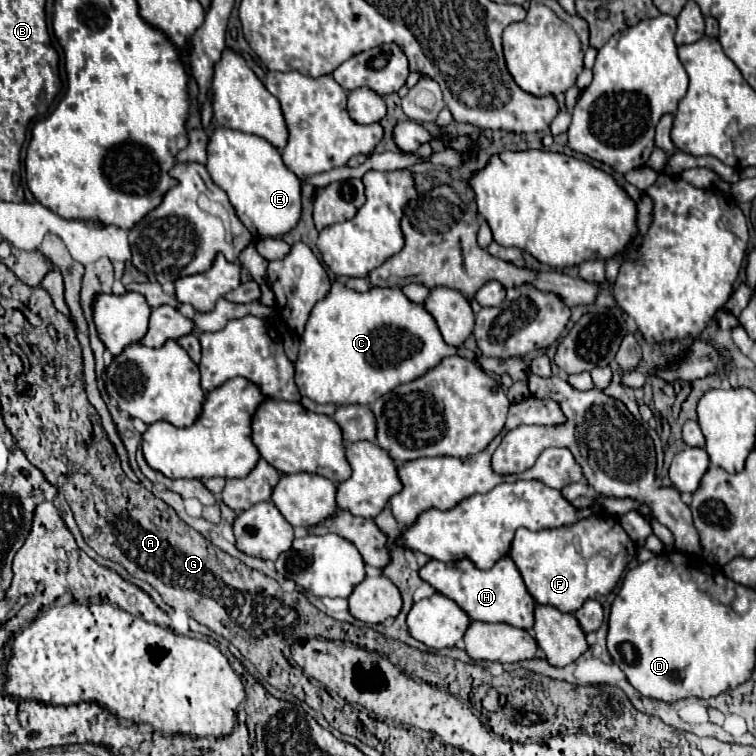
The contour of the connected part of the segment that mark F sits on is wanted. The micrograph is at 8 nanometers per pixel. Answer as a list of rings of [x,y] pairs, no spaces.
[[[589,515],[557,529],[519,529],[509,551],[531,597],[537,603],[557,607],[563,613],[577,611],[587,599],[609,595],[635,555],[635,543],[613,517],[603,515]]]

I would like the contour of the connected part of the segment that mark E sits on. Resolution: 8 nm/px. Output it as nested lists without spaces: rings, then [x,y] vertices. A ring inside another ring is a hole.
[[[217,127],[209,135],[207,171],[217,187],[221,187],[241,223],[251,231],[253,239],[277,237],[291,231],[301,217],[301,181],[283,163],[277,147],[269,141],[235,129]]]

